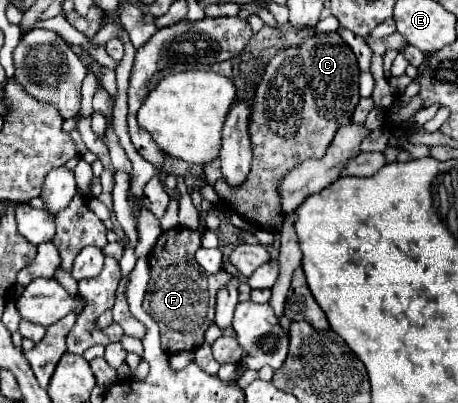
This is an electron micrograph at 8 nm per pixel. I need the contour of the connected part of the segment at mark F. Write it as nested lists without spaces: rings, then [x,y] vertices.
[[[178,226],[174,230],[162,232],[156,246],[148,254],[150,282],[144,296],[144,310],[158,322],[162,334],[162,350],[166,354],[196,350],[202,346],[204,332],[214,322],[216,294],[232,280],[230,272],[206,274],[198,266],[194,252],[200,248],[200,240],[202,232]]]

